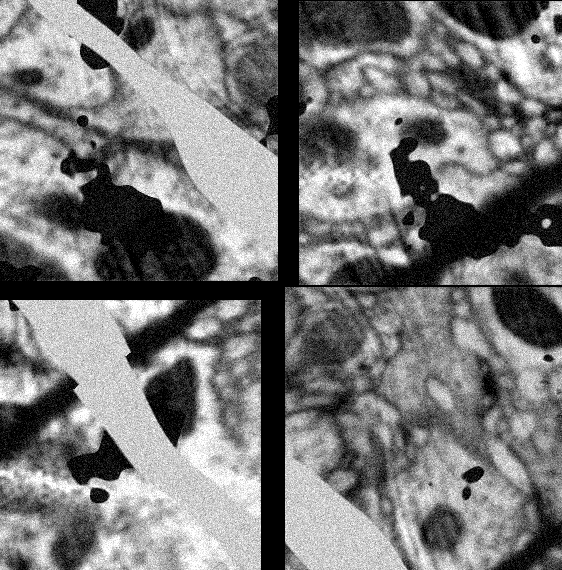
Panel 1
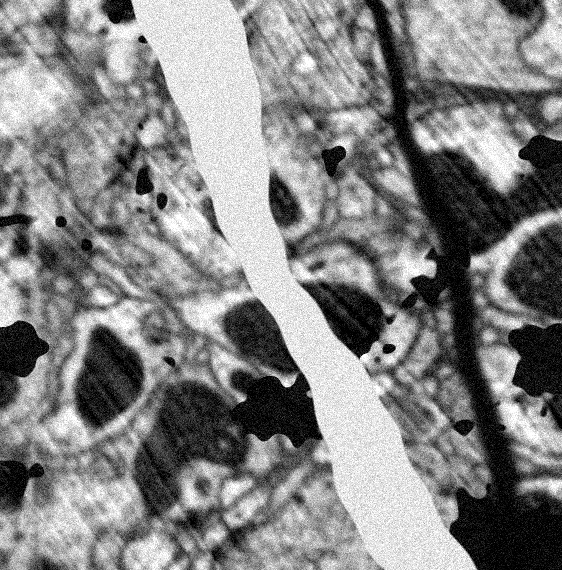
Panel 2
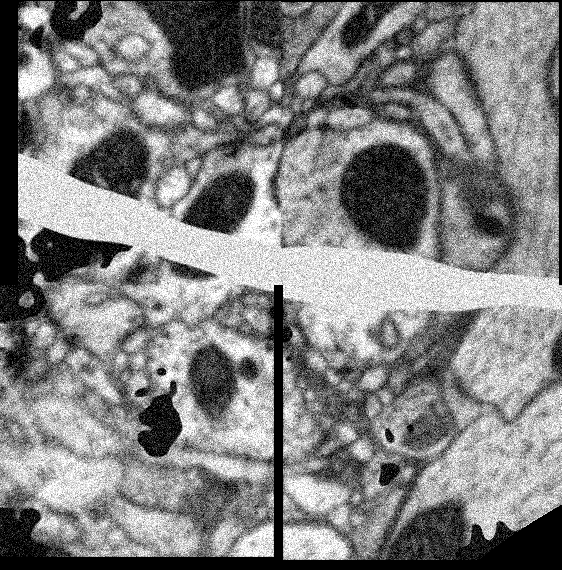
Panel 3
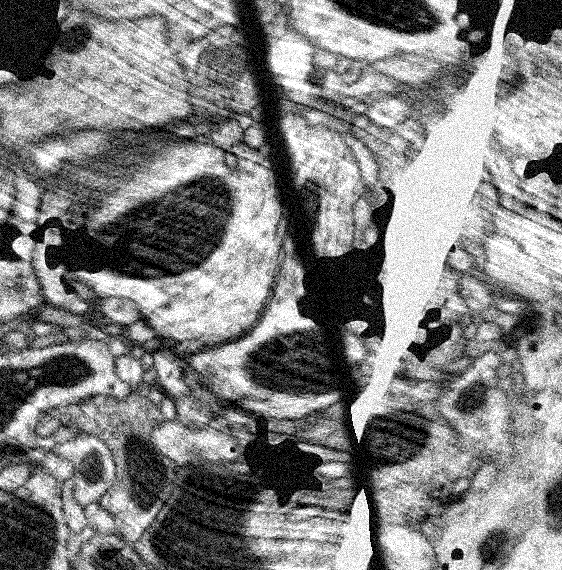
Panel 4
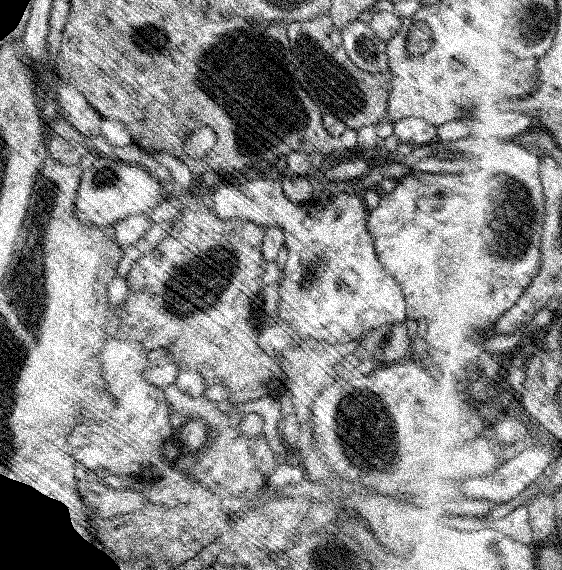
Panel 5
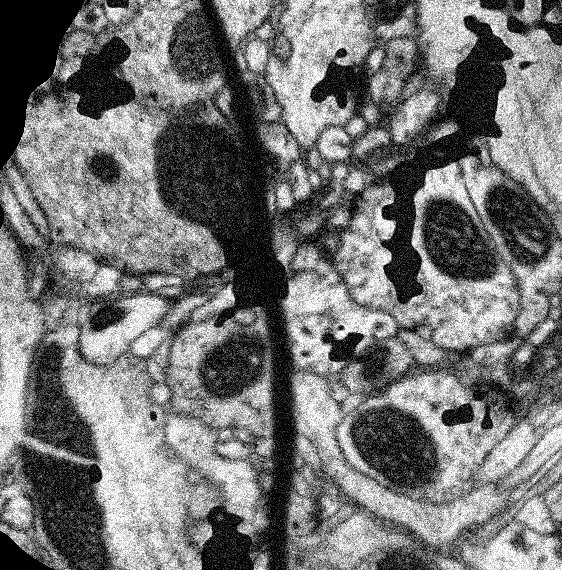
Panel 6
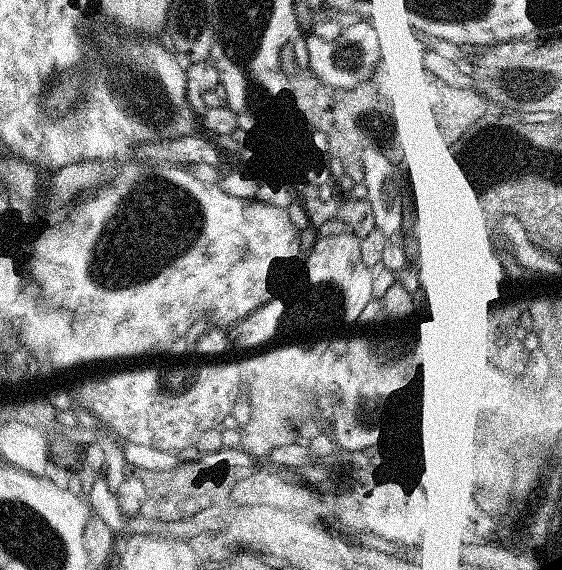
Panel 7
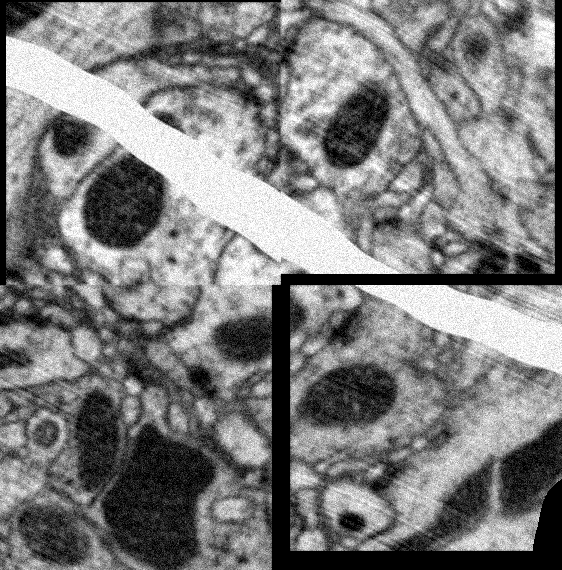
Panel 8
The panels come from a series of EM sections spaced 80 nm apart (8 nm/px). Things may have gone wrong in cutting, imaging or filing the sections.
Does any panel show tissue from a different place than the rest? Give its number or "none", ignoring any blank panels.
none

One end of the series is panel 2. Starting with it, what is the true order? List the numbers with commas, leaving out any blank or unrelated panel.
2, 1, 7, 4, 3, 8, 5, 6

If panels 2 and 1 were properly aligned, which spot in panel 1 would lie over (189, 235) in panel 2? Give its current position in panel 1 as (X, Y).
(472, 567)

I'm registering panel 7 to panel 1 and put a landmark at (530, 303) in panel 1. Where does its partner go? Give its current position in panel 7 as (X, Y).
(23, 545)

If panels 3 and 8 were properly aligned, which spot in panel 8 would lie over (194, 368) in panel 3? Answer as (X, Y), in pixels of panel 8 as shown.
(357, 157)

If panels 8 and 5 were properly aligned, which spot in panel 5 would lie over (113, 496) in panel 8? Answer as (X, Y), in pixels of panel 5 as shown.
(279, 55)

